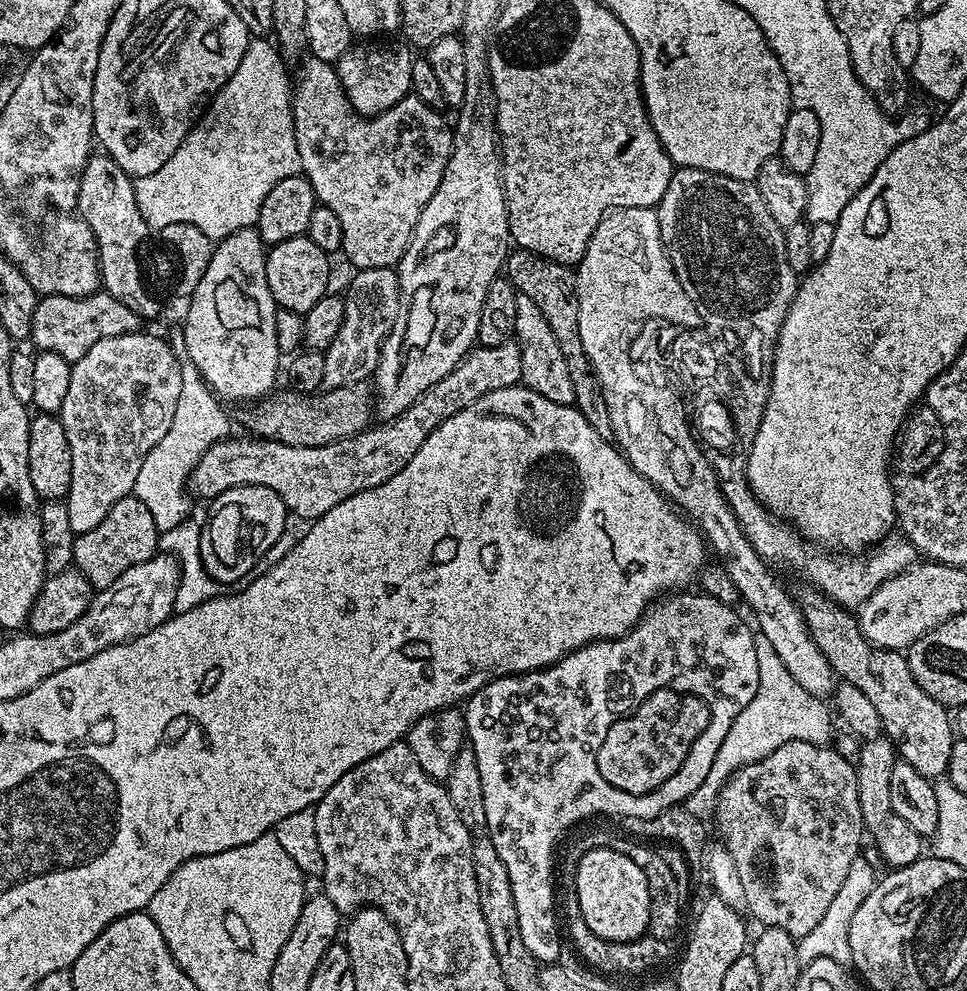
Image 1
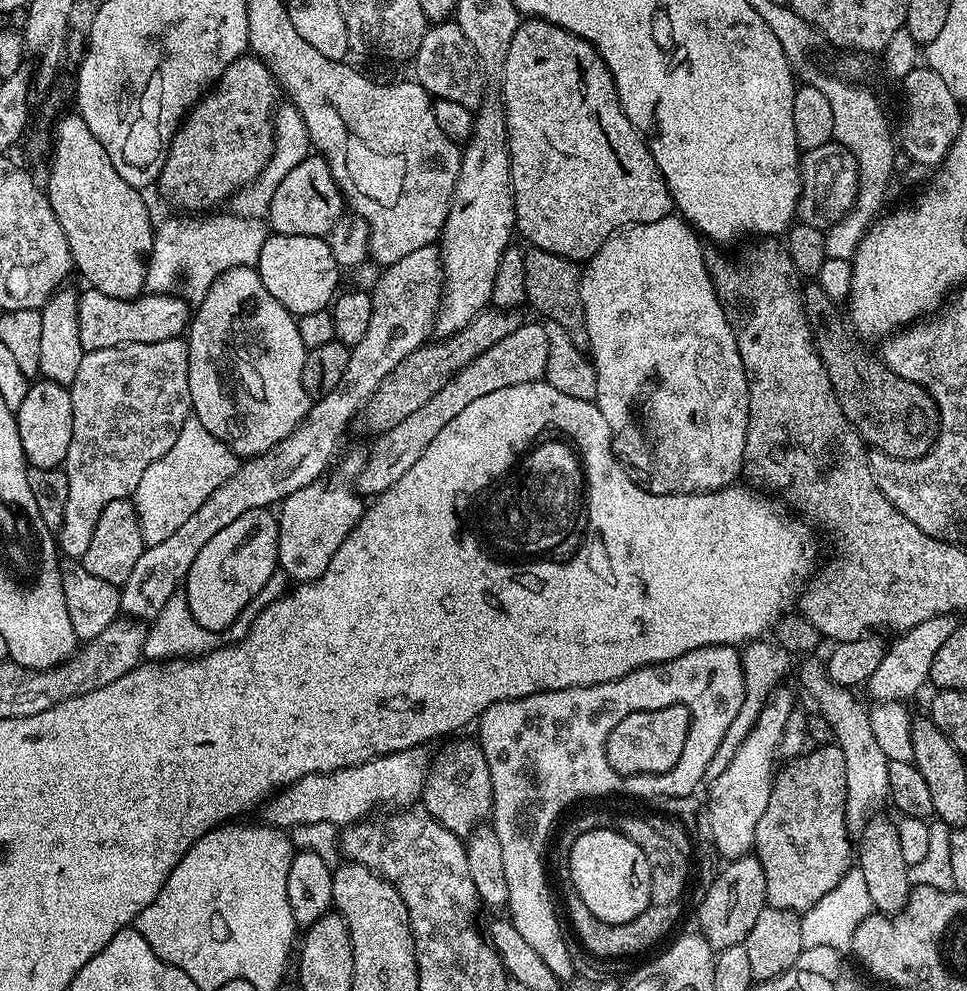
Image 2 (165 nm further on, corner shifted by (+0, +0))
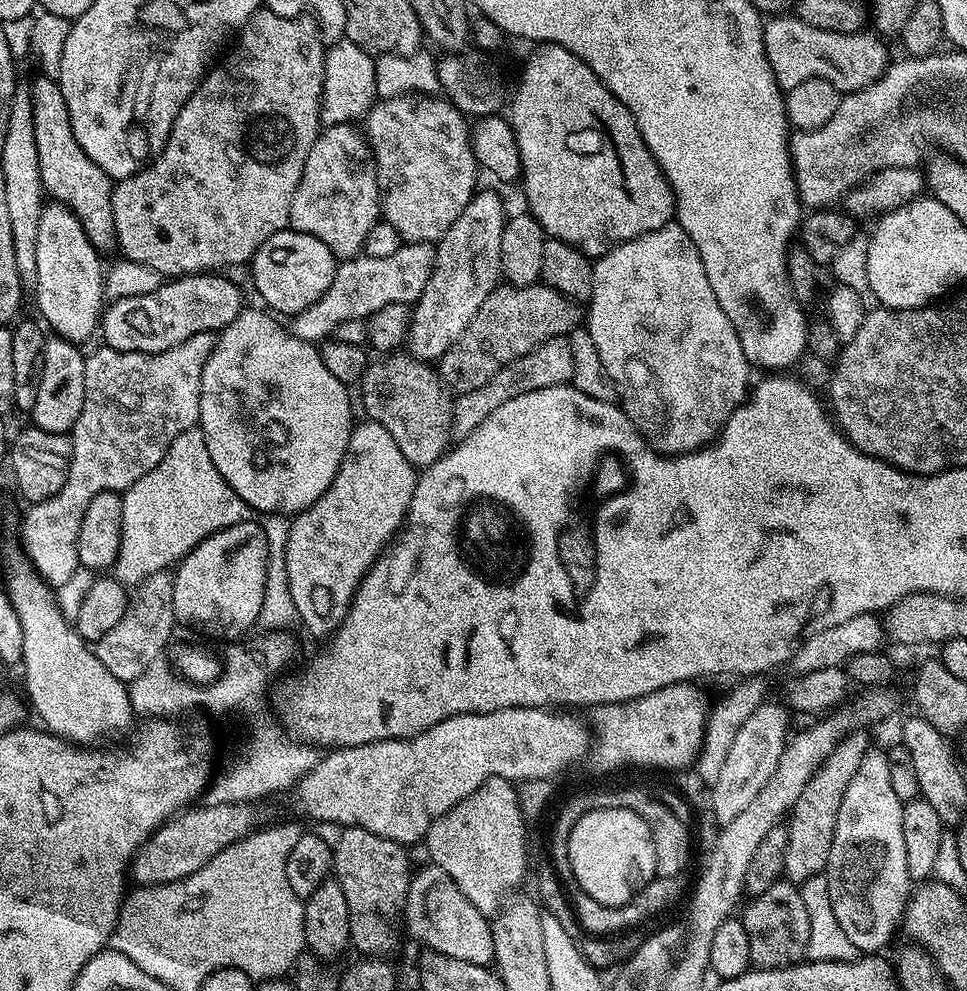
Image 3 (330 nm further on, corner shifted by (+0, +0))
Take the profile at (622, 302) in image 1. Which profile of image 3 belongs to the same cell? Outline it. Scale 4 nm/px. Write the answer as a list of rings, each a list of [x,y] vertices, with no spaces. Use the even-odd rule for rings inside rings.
[[[669,222],[663,228],[650,230],[638,238],[614,246],[606,255],[599,257],[593,263],[592,272],[594,286],[592,299],[586,308],[586,327],[590,338],[594,338],[594,346],[598,350],[598,358],[602,358],[602,366],[606,366],[614,382],[618,403],[630,418],[630,422],[651,447],[665,456],[683,456],[685,452],[698,452],[713,443],[721,435],[724,427],[720,420],[724,423],[728,421],[728,408],[740,407],[744,403],[740,398],[740,392],[750,392],[750,382],[748,382],[750,365],[746,354],[742,354],[742,342],[738,342],[738,334],[730,318],[726,318],[726,310],[722,310],[722,306],[718,306],[718,298],[714,298],[710,278],[706,278],[706,266],[702,266],[702,258],[694,242],[690,242],[690,234],[686,234],[686,230],[682,230],[679,224]]]

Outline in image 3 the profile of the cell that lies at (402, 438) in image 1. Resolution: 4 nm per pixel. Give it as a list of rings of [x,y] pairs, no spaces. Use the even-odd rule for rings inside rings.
[[[559,336],[542,342],[537,348],[530,350],[530,354],[522,354],[522,358],[514,358],[514,362],[502,366],[502,370],[498,370],[498,374],[494,374],[494,378],[490,378],[486,386],[461,392],[455,397],[452,406],[451,439],[456,442],[465,440],[473,430],[482,426],[482,422],[486,422],[486,418],[490,418],[490,414],[494,414],[494,410],[498,410],[498,406],[510,402],[510,398],[518,398],[518,394],[530,394],[530,390],[569,383],[573,374],[574,354],[570,354],[568,337]]]

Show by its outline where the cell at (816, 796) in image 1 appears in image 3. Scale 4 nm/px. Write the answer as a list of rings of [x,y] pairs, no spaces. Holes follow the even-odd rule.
[[[864,730],[848,733],[842,742],[838,742],[830,758],[822,762],[814,778],[806,782],[806,790],[798,794],[798,802],[786,820],[788,845],[784,876],[787,879],[803,882],[821,875],[827,869],[830,846],[834,842],[834,830],[838,822],[838,806],[842,806],[842,798],[846,798],[846,786],[850,786],[850,778],[854,778],[854,774],[857,774],[863,756],[869,752],[868,734]]]

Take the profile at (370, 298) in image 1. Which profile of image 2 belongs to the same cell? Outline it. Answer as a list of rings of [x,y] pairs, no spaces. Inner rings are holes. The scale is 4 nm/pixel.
[[[436,244],[422,246],[422,250],[413,250],[412,253],[406,254],[406,258],[398,258],[398,262],[387,265],[377,275],[376,282],[370,289],[372,297],[370,326],[367,327],[362,342],[351,345],[350,363],[346,365],[346,374],[342,374],[342,382],[338,382],[338,386],[334,386],[330,394],[315,401],[309,407],[306,418],[282,442],[278,442],[262,456],[245,459],[239,465],[237,472],[222,482],[206,498],[202,506],[195,510],[194,514],[191,514],[190,518],[187,518],[186,522],[174,531],[174,534],[170,535],[170,538],[145,547],[138,562],[134,562],[134,570],[130,570],[130,578],[126,578],[126,582],[120,588],[120,610],[125,617],[137,622],[151,622],[187,580],[190,566],[194,558],[198,558],[202,546],[212,543],[212,539],[217,536],[218,530],[222,530],[222,526],[229,527],[230,522],[234,522],[234,518],[242,518],[246,510],[271,509],[279,505],[287,496],[294,494],[294,490],[302,490],[302,486],[310,486],[329,471],[327,470],[328,463],[331,462],[332,455],[335,454],[336,447],[339,446],[340,439],[344,436],[344,431],[350,428],[356,415],[363,412],[374,390],[378,390],[378,386],[382,384],[382,378],[386,378],[386,374],[390,374],[390,370],[394,370],[394,366],[398,366],[398,362],[402,362],[406,354],[418,350],[433,335],[436,311],[440,309],[444,283],[444,268],[440,265],[440,254],[441,251]]]

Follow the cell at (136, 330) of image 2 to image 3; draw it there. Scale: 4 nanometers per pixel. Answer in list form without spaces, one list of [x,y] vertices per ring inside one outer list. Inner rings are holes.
[[[198,272],[194,276],[177,276],[160,283],[158,290],[150,290],[150,294],[138,294],[134,298],[118,298],[111,301],[100,318],[98,332],[101,337],[104,335],[103,343],[119,352],[154,354],[170,350],[194,338],[194,334],[219,333],[227,324],[234,322],[234,318],[238,318],[241,308],[246,304],[239,286],[224,276],[227,275],[211,272]]]

